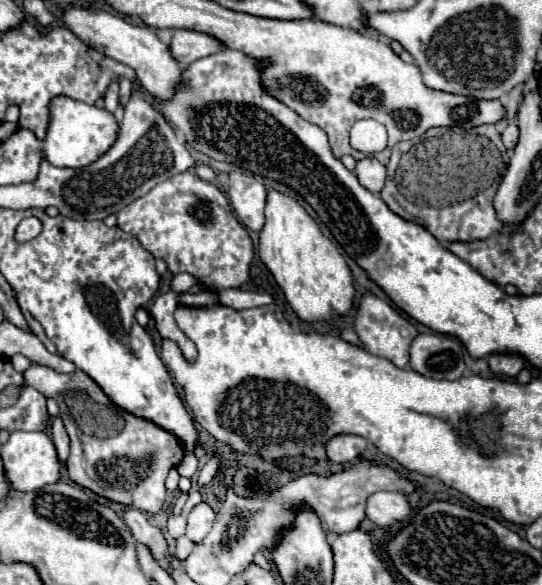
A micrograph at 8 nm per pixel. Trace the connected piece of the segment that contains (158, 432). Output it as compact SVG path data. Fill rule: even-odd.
M32 363L22 375L30 387L38 389L44 397L56 399L60 407L64 427L70 435L68 477L74 483L132 509L152 515L162 511L166 499L164 479L184 457L184 449L174 435L146 419L118 409L82 371L64 375L50 367ZM126 433L134 445L126 445Z

